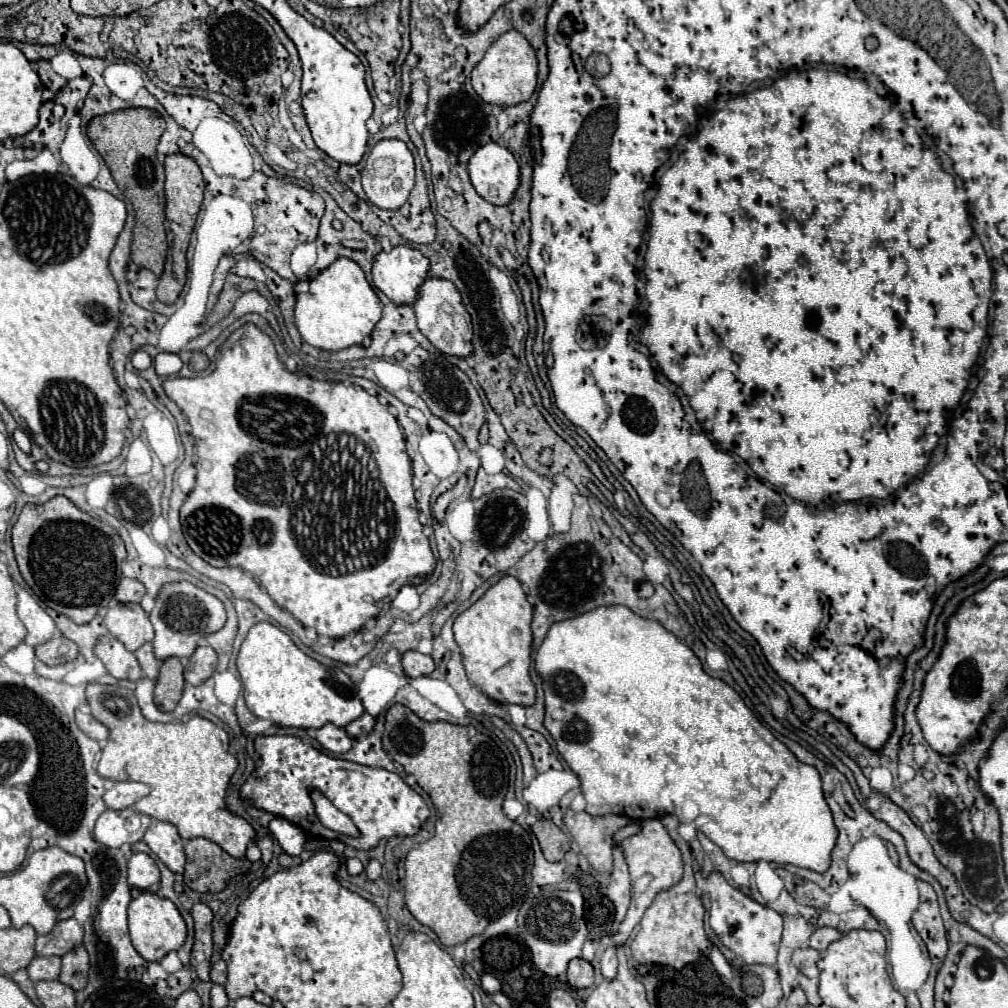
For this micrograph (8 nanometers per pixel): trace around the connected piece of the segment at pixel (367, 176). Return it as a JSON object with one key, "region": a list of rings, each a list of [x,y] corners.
{"region":[[[381,140],[373,146],[365,170],[363,170],[363,190],[367,198],[383,210],[395,210],[403,206],[415,184],[415,162],[413,154],[401,140]]]}

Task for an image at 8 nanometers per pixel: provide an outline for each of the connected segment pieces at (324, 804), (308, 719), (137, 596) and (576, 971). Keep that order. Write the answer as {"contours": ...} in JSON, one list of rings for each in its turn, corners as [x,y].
{"contours":[[[[313,790],[311,792],[313,796],[313,802],[315,802],[315,808],[317,808],[317,816],[321,820],[321,824],[329,830],[335,830],[335,832],[341,832],[341,834],[347,834],[351,838],[359,836],[359,830],[357,826],[351,822],[351,818],[347,818],[343,812],[339,812],[321,792]]],[[[257,622],[249,630],[237,654],[237,670],[241,674],[247,708],[273,724],[321,728],[327,722],[333,722],[335,726],[347,726],[363,714],[363,704],[351,678],[341,668],[335,666],[329,670],[301,652],[287,632],[271,622]]],[[[121,578],[117,592],[115,592],[115,600],[119,600],[119,602],[141,602],[143,594],[145,594],[145,586],[139,580]]],[[[583,958],[571,960],[569,970],[567,970],[567,982],[577,990],[589,988],[593,984],[593,966]]]]}

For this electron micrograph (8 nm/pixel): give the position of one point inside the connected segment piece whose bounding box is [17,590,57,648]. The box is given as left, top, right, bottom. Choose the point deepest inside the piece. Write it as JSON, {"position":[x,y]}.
{"position":[40,627]}

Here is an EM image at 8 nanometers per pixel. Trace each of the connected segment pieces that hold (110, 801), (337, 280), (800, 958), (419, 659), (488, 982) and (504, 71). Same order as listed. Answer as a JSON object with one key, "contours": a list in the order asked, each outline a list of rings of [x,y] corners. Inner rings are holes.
{"contours":[[[[114,780],[114,786],[105,786],[105,792],[103,792],[103,796],[102,796],[105,807],[104,810],[102,811],[102,814],[103,812],[105,812],[105,810],[125,810],[125,808],[133,808],[133,810],[135,810],[135,802],[137,802],[139,798],[143,798],[143,796],[147,796],[149,792],[151,792],[151,788],[149,788],[147,784],[143,784],[143,782],[137,782],[137,780]]],[[[339,258],[329,268],[321,270],[315,280],[311,280],[307,294],[297,296],[295,324],[303,342],[319,350],[343,350],[361,344],[381,320],[381,312],[383,304],[367,282],[361,266],[349,258]]],[[[799,948],[799,950],[793,952],[793,964],[807,978],[817,978],[819,976],[819,970],[817,970],[817,960],[819,958],[821,958],[821,952],[817,952],[813,948]]],[[[413,650],[403,654],[403,670],[409,678],[421,678],[421,676],[429,676],[435,670],[435,662],[429,654],[421,654]]],[[[483,974],[483,976],[481,976],[481,986],[483,986],[483,990],[489,992],[489,994],[501,992],[501,982],[499,982],[495,976],[491,976],[491,974]]],[[[517,30],[505,32],[499,40],[495,40],[497,44],[493,44],[489,48],[489,52],[485,54],[484,65],[477,64],[472,71],[471,84],[475,92],[487,104],[493,104],[493,106],[515,106],[519,102],[525,102],[535,92],[537,74],[539,74],[537,56],[535,56],[535,50],[531,48],[531,44],[525,38],[521,38],[521,36],[523,34],[519,34]],[[515,38],[521,38],[521,44],[517,44]]]]}

